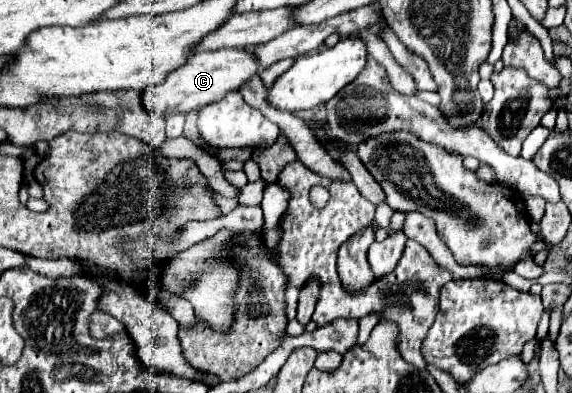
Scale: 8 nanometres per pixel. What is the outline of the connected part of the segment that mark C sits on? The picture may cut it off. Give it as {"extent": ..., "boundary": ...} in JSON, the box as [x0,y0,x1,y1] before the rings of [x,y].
{"extent":[143,48,265,114],"boundary":[[[223,48],[217,52],[195,52],[185,66],[177,68],[167,76],[167,80],[159,86],[143,90],[143,106],[147,110],[155,110],[157,114],[173,114],[173,112],[191,112],[195,108],[203,108],[209,102],[217,102],[225,98],[229,92],[241,90],[253,76],[261,76],[265,66],[257,60],[253,50],[249,48]]]}

